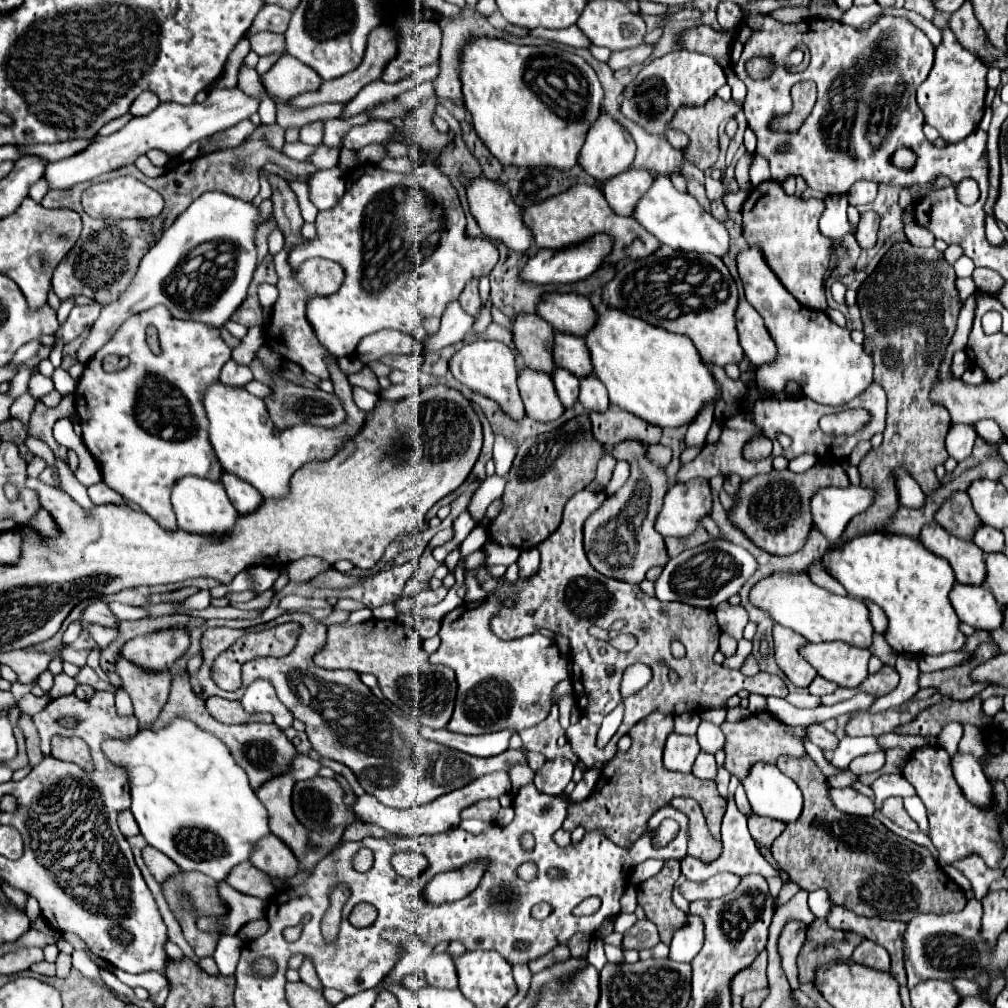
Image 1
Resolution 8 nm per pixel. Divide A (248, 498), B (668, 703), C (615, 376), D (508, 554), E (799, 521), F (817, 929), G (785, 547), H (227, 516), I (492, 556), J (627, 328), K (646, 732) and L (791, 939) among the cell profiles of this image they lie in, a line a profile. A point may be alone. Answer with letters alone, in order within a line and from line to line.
A
B
C J
D I
E G
F
H
K
L

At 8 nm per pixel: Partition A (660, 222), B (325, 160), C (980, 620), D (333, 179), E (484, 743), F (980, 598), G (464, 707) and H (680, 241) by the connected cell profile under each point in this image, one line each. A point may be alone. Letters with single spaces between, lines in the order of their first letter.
A H
B
C F
D
E
G

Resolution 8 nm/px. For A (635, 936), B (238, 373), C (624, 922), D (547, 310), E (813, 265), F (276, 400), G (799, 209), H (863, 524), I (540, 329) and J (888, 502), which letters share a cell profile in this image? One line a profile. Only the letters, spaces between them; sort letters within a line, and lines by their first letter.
A
B
C
D
E G
F
H J
I

